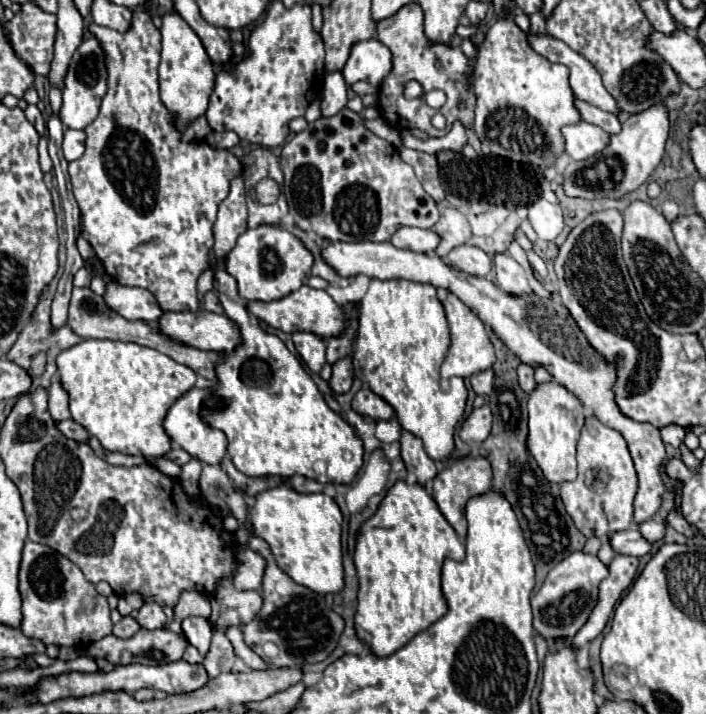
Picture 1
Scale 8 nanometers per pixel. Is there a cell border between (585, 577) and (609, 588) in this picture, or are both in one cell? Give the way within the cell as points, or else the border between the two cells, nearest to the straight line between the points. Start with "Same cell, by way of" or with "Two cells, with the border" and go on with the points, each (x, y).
Two cells, with the border (568, 642), (583, 627), (583, 624), (585, 624), (590, 616), (590, 611), (597, 604), (598, 587), (606, 578), (606, 575), (609, 575), (608, 566)

